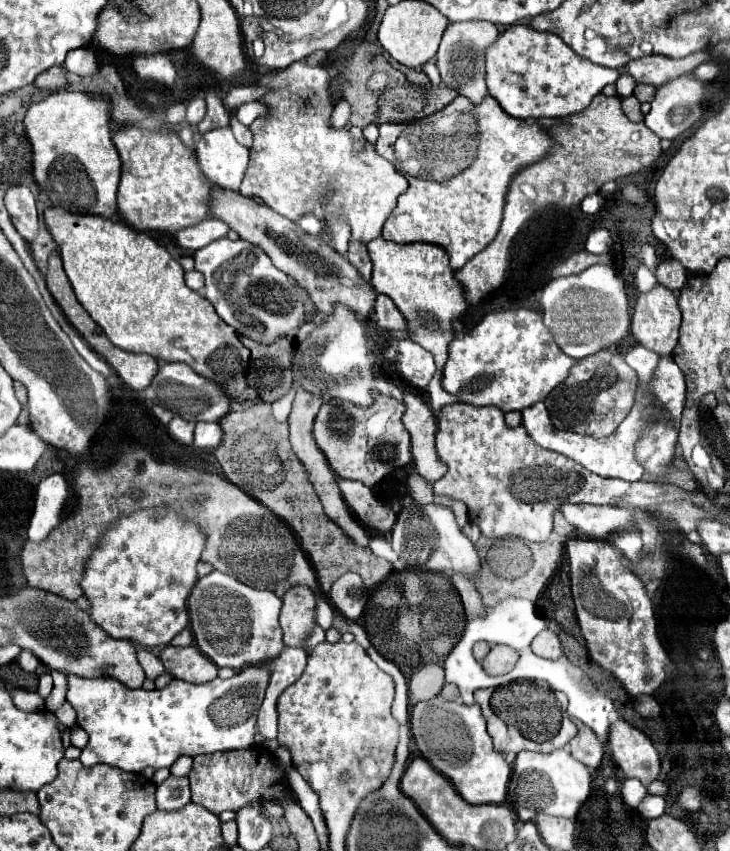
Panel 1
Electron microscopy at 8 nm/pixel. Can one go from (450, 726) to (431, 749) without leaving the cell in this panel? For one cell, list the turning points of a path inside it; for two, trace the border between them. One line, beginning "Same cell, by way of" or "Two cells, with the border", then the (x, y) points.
Same cell, by way of (444, 738)

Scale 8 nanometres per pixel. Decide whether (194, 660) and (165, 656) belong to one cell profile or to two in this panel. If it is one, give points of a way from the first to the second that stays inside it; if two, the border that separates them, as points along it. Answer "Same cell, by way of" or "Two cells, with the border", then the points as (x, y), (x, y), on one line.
Same cell, by way of (180, 659)

